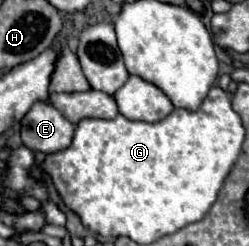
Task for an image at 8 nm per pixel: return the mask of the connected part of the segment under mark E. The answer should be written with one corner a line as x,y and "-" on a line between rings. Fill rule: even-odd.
49,99
35,101
21,121
21,141
31,151
55,153
67,149
73,139
75,125
51,105

